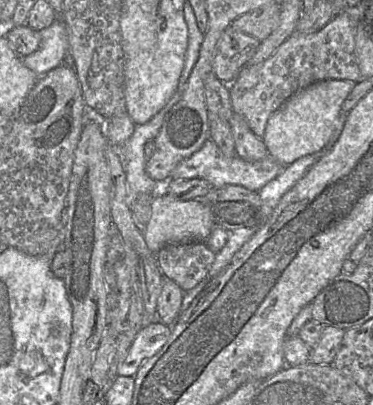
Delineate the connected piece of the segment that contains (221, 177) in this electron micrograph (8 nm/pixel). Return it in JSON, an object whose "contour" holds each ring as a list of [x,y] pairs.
{"contour":[[[207,139],[199,150],[177,164],[171,172],[170,179],[199,178],[208,181],[213,188],[238,185],[258,192],[267,183],[276,178],[283,169],[284,167],[270,155],[258,161],[246,161],[237,155],[228,157],[216,143],[211,139]]]}

